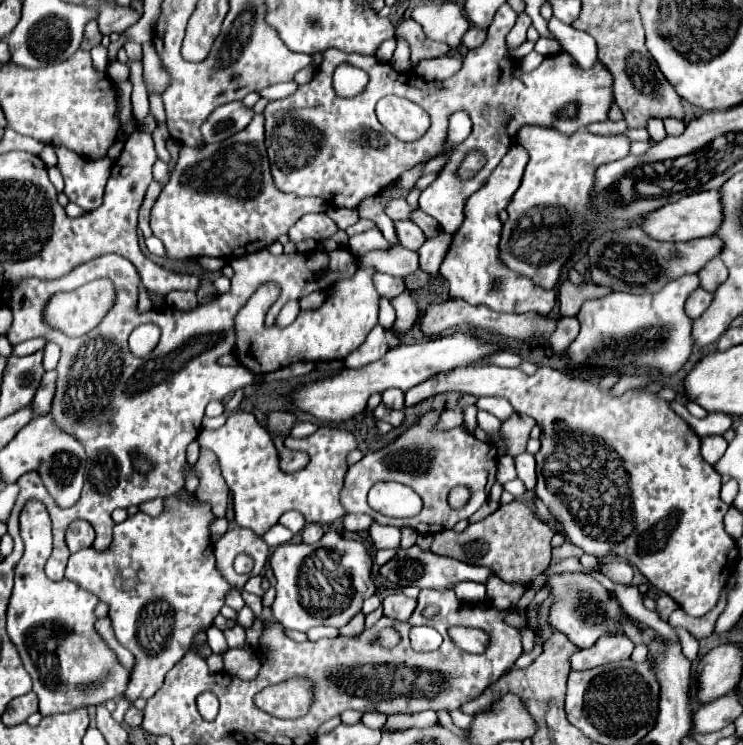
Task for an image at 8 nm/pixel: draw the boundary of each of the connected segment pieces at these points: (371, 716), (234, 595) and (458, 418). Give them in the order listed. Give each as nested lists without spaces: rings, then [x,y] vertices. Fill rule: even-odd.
[[[365,712],[363,714],[363,724],[369,728],[383,728],[385,720],[387,720],[387,716],[381,712]]]
[[[233,588],[227,593],[225,598],[225,605],[233,608],[236,611],[240,611],[245,606],[245,602],[240,592]]]
[[[457,408],[457,410],[445,410],[443,414],[441,414],[441,428],[445,426],[445,428],[455,428],[455,426],[459,426],[459,424],[463,424],[463,408]]]

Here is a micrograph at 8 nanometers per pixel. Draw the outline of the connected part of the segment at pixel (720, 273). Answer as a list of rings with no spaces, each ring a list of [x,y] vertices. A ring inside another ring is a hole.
[[[715,258],[711,260],[701,272],[699,272],[699,280],[701,280],[701,288],[703,290],[709,290],[709,292],[715,292],[719,284],[723,284],[723,280],[727,278],[727,268],[725,264]]]

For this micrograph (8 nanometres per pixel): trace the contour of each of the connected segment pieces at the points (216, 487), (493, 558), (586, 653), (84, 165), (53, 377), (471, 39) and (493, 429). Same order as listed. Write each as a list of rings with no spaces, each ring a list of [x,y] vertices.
[[[201,448],[201,456],[195,464],[195,470],[199,470],[201,476],[196,491],[197,499],[209,502],[213,506],[213,514],[217,518],[223,518],[229,502],[229,486],[221,476],[217,456],[211,450]]]
[[[513,500],[511,504],[499,506],[499,510],[485,520],[469,524],[463,532],[445,530],[435,534],[431,550],[439,556],[449,556],[467,564],[487,566],[509,584],[529,584],[549,568],[551,538],[553,532],[549,526],[543,524],[521,500]]]
[[[621,630],[613,634],[603,634],[603,638],[595,642],[595,646],[573,654],[571,666],[573,670],[587,670],[593,666],[609,664],[609,662],[621,662],[631,656],[633,648],[635,644]]]
[[[55,148],[57,152],[57,168],[63,174],[65,180],[65,194],[69,196],[71,202],[80,206],[85,212],[91,212],[99,207],[103,202],[103,190],[109,178],[109,170],[111,170],[111,160],[89,160],[89,158],[81,158],[79,154],[67,150],[67,148]]]
[[[55,370],[53,372],[47,372],[41,380],[41,386],[33,398],[33,408],[37,414],[45,414],[51,410],[51,402],[53,402],[53,396],[55,396],[55,382],[57,382],[57,374]]]
[[[471,26],[471,28],[467,30],[467,34],[463,36],[463,44],[465,44],[467,48],[477,48],[477,46],[481,46],[483,42],[485,42],[485,32],[479,30],[479,28],[475,28],[475,26]]]
[[[479,410],[477,422],[479,422],[479,426],[481,426],[487,434],[491,434],[491,436],[495,436],[495,434],[499,432],[499,426],[501,426],[501,420],[499,420],[497,416],[485,412],[485,410]]]

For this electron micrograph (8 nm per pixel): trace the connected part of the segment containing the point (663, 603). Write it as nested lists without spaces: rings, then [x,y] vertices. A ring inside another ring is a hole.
[[[665,594],[665,596],[659,596],[659,598],[657,598],[657,614],[659,614],[661,620],[667,622],[667,620],[669,620],[669,614],[671,614],[673,610],[677,610],[677,608],[679,608],[679,606],[677,606],[677,602],[675,602],[671,596]]]

